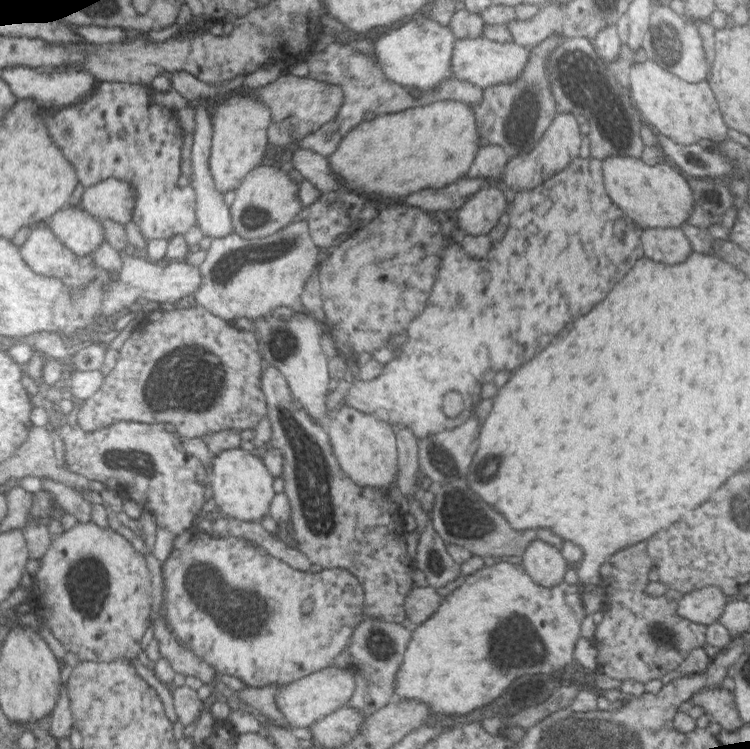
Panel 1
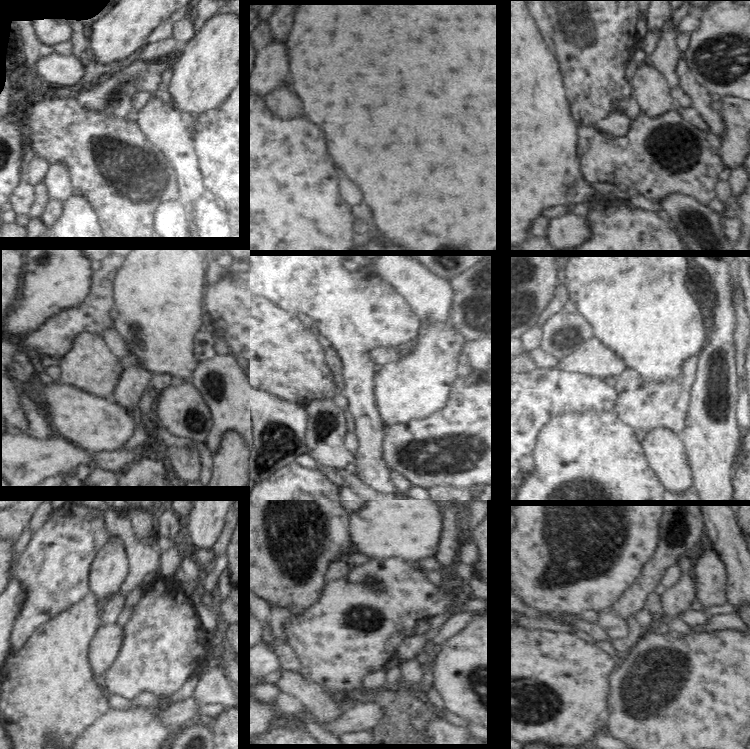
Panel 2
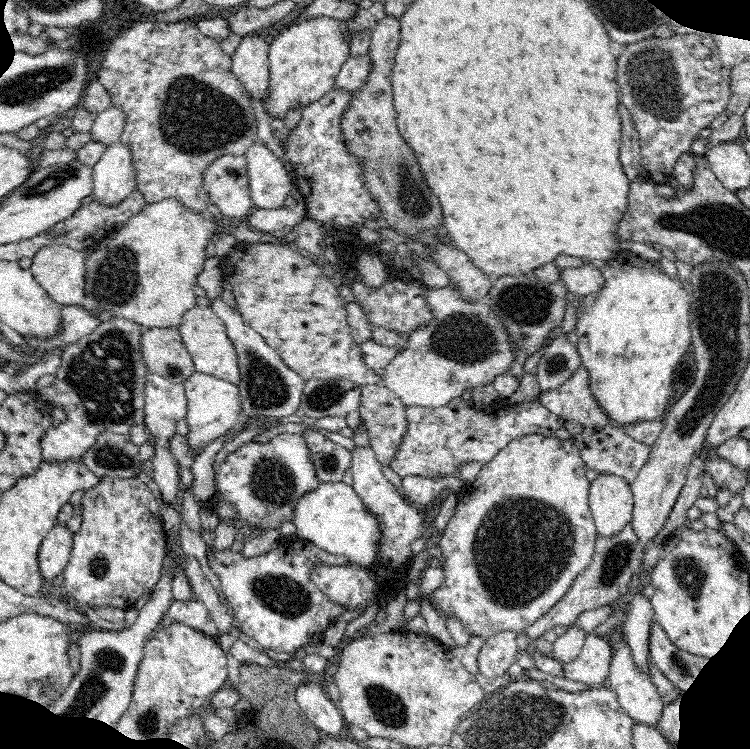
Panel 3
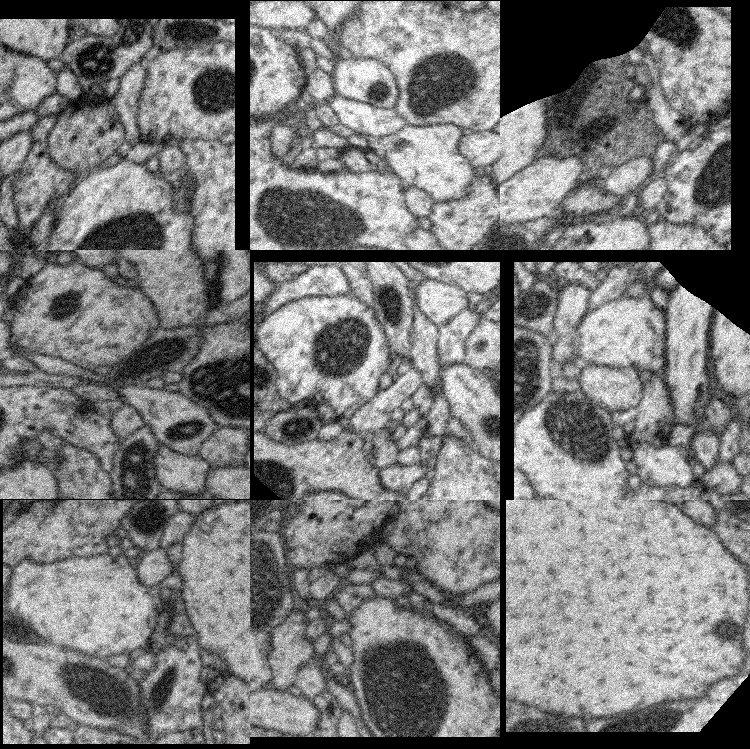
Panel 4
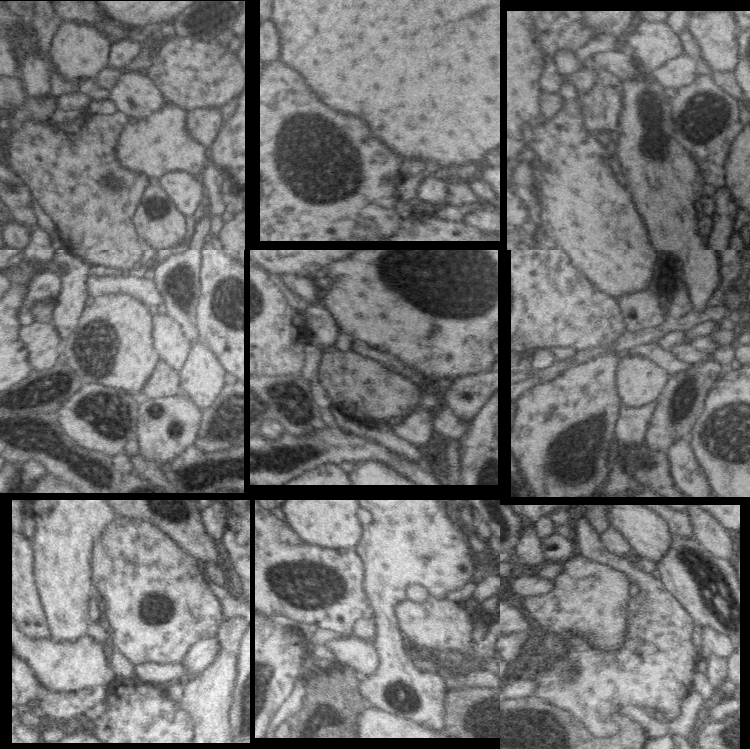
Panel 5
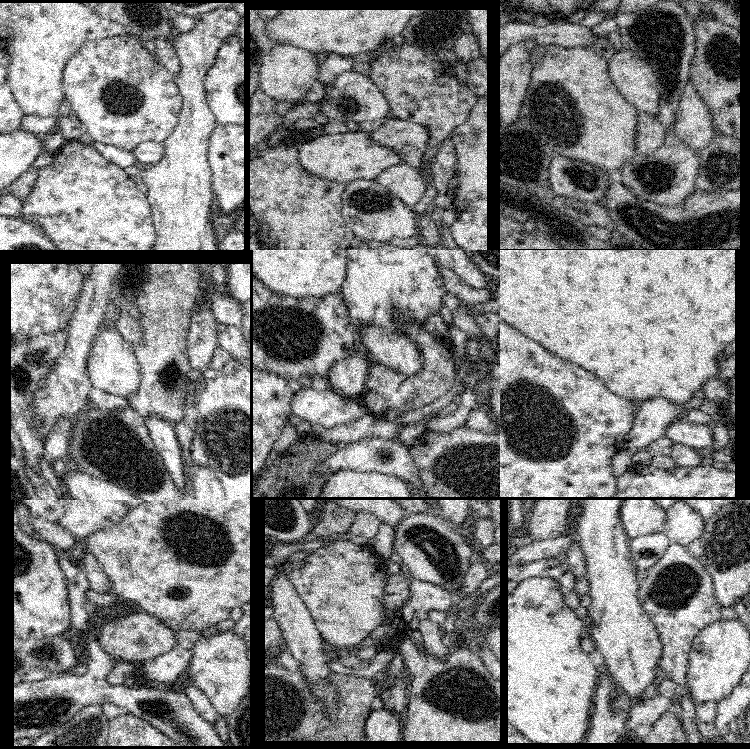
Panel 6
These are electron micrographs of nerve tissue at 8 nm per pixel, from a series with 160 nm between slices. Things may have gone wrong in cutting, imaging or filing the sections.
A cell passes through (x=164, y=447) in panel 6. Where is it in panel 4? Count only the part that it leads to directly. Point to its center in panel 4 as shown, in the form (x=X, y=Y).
(x=326, y=280)

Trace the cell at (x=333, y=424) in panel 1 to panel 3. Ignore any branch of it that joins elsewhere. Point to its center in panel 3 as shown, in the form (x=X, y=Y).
(x=464, y=349)

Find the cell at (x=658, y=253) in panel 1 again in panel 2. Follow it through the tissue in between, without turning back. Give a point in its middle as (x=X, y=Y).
(x=271, y=65)

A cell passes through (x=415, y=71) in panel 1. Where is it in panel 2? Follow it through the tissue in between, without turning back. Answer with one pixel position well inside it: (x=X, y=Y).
(x=59, y=274)

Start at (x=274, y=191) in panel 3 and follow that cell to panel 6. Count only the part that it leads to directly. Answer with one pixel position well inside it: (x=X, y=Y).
(x=403, y=180)

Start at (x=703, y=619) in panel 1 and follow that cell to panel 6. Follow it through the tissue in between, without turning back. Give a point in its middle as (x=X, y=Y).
(x=642, y=515)

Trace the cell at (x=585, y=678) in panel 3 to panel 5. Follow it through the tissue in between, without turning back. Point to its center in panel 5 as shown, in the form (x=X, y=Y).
(x=591, y=599)

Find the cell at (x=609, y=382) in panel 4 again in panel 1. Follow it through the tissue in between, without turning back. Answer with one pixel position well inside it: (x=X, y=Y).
(x=300, y=108)

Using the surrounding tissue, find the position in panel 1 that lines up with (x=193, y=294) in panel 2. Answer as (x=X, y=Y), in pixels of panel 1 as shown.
(x=413, y=174)

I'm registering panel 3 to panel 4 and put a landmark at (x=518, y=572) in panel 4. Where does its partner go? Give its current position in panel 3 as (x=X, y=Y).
(x=510, y=154)

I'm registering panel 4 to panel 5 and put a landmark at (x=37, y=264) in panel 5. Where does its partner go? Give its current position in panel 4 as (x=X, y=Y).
(x=709, y=436)

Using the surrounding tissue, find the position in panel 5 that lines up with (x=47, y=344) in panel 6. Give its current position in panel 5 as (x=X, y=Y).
(x=568, y=351)

